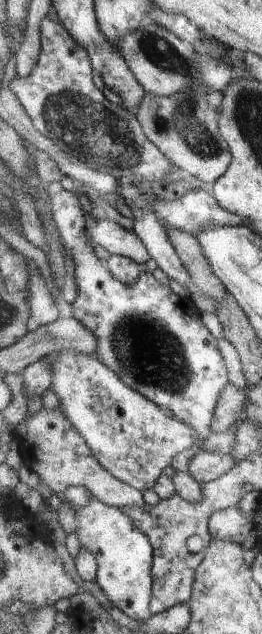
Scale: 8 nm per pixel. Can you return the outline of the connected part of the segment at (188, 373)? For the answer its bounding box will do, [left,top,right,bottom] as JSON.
[48,180,229,455]

